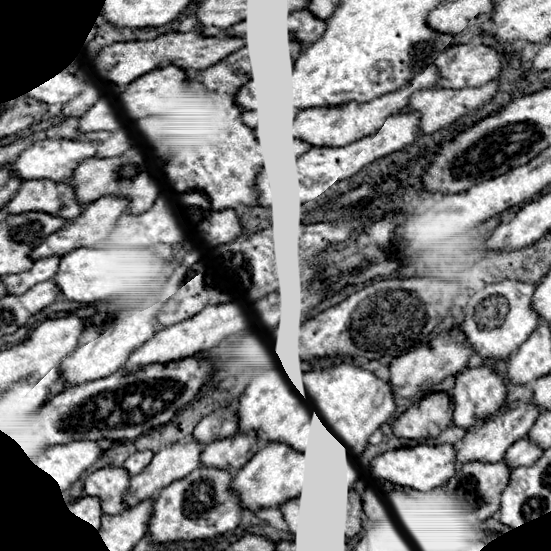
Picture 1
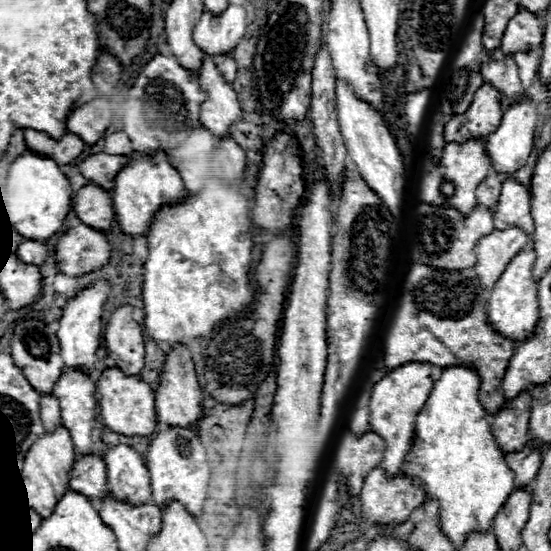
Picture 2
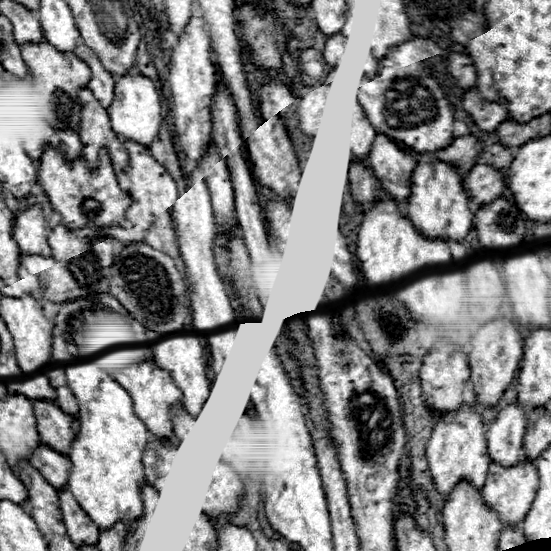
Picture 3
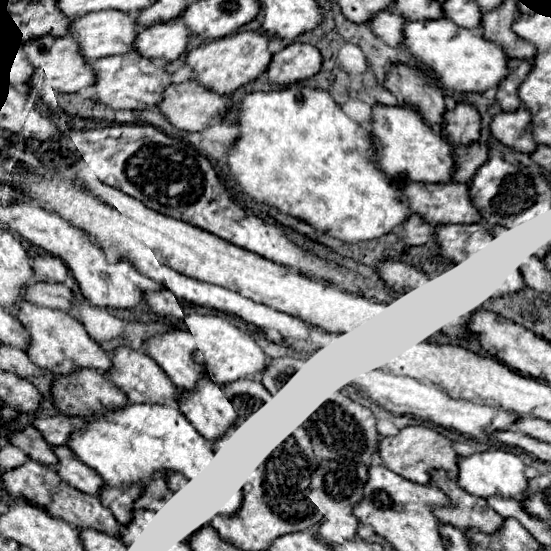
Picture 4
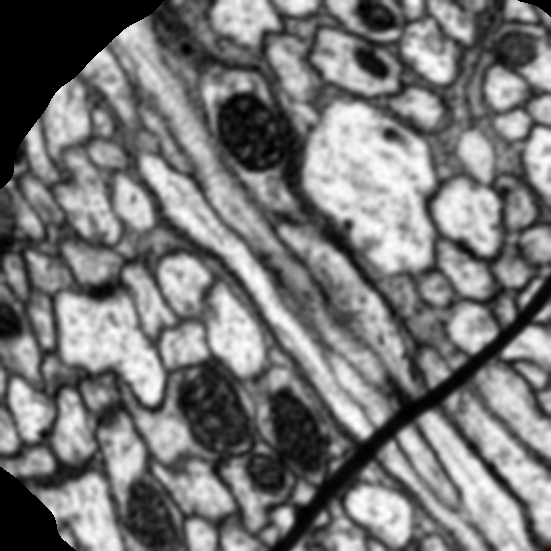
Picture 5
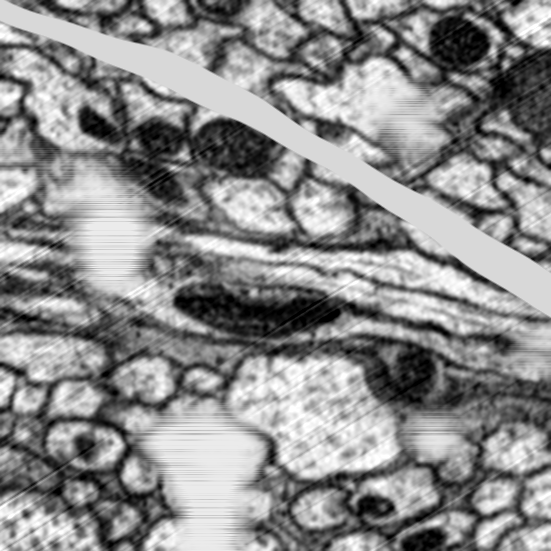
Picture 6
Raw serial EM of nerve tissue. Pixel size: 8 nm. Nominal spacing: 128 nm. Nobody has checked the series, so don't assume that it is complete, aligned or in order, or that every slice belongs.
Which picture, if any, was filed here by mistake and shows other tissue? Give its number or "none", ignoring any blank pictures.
none

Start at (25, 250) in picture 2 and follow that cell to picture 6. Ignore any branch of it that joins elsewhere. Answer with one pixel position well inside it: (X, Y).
(255, 545)

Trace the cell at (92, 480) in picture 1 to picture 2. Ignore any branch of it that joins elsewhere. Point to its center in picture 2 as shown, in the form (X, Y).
(218, 35)

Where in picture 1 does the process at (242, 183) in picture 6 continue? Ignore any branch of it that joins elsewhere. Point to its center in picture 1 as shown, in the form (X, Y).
(319, 174)

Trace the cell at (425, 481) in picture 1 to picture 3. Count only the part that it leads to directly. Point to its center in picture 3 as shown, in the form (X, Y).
(527, 284)

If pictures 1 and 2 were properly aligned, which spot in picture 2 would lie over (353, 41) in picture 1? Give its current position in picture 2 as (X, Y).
(464, 478)

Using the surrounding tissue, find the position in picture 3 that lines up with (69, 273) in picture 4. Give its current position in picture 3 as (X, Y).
(287, 539)

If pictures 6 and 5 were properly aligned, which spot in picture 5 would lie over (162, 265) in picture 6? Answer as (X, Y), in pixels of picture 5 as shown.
(362, 392)

